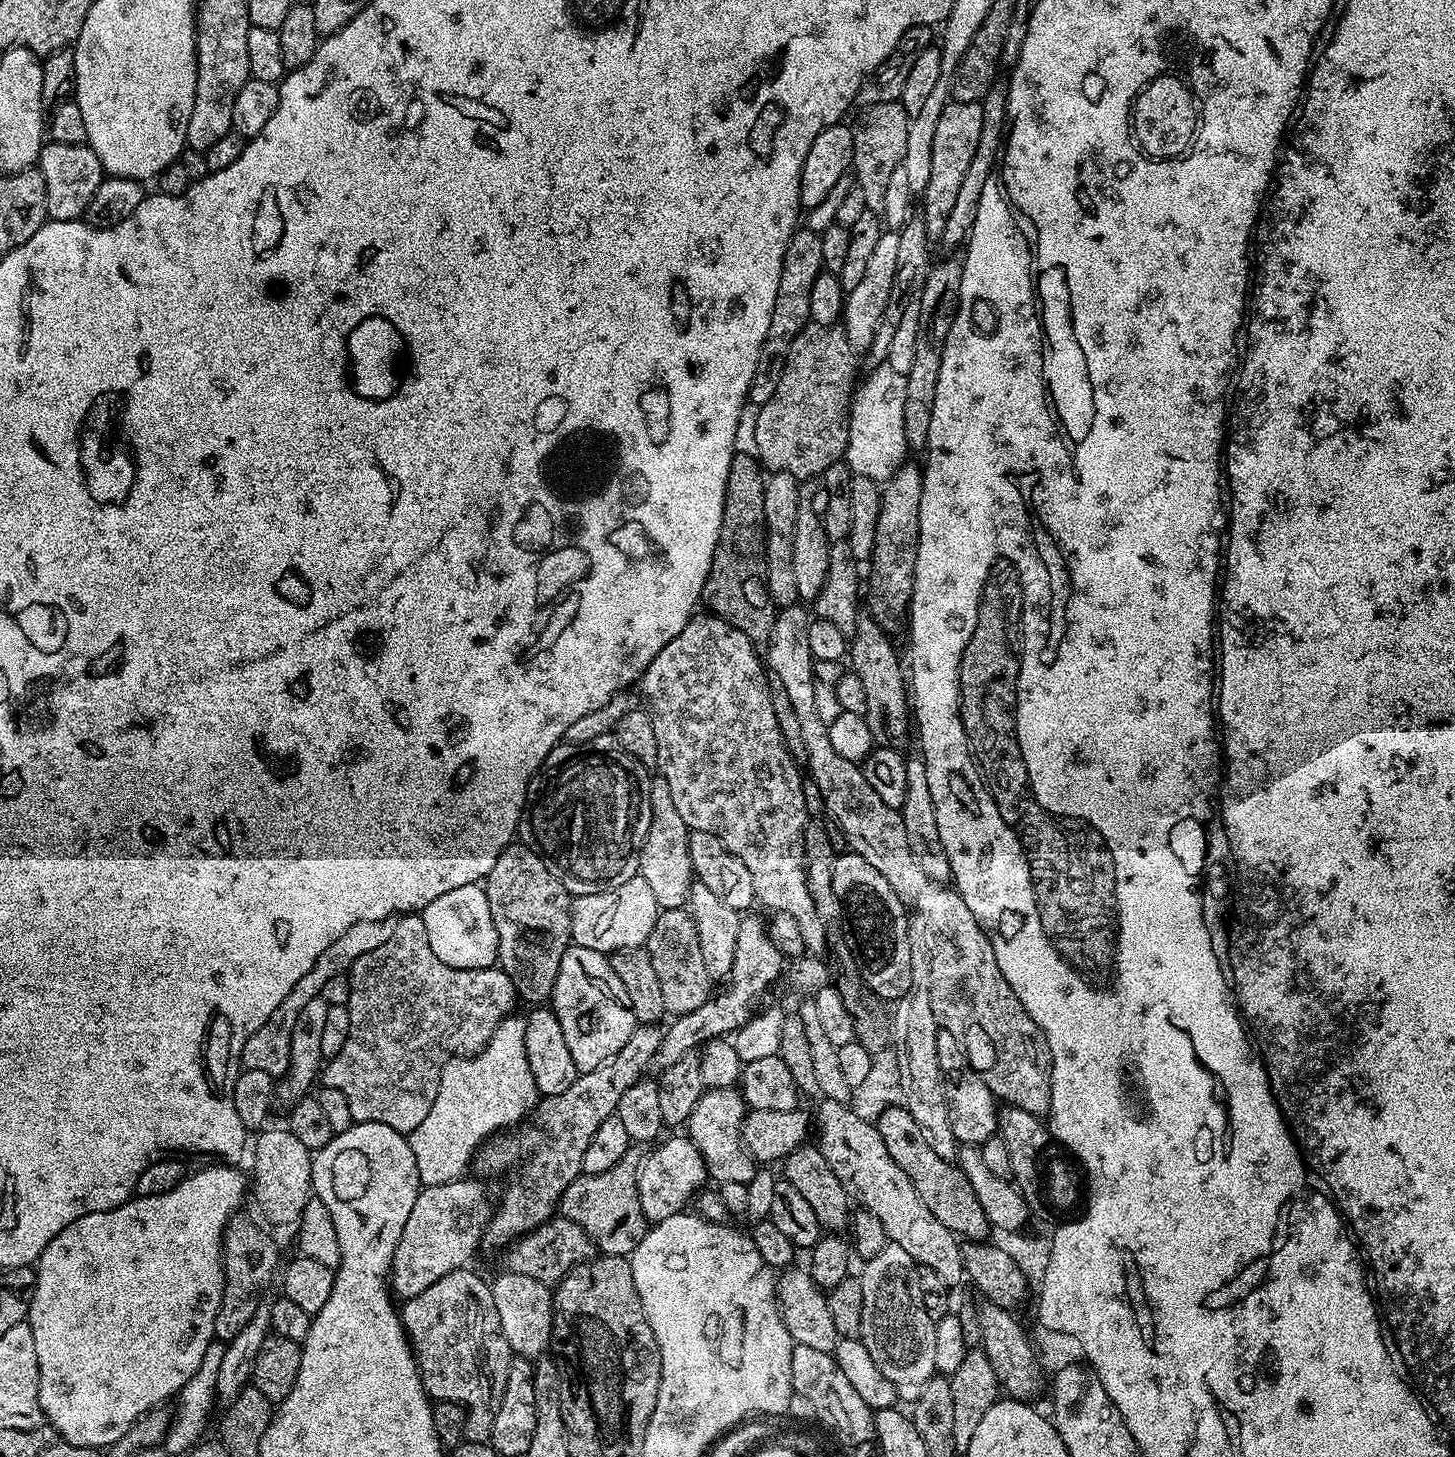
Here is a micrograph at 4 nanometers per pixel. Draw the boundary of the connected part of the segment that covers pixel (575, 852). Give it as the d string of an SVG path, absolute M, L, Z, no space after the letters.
M615 735L599 736L593 738L591 742L582 742L581 744L561 742L550 750L550 754L544 759L543 766L537 770L532 781L528 784L524 809L520 815L519 843L525 844L530 850L534 850L534 854L538 854L538 858L542 858L546 870L550 870L550 874L554 874L554 878L558 878L558 882L562 882L564 889L573 897L598 894L602 890L614 890L614 886L622 886L622 882L630 882L630 878L634 878L640 871L642 842L646 838L646 830L650 830L651 785L649 769L643 768L637 760L630 758L630 754L626 754L626 750L622 750L622 746L617 742Z

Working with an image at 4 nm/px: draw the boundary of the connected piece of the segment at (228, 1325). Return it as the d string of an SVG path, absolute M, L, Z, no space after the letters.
M237 1214L229 1219L227 1226L224 1228L224 1243L222 1245L222 1259L224 1262L224 1293L222 1294L222 1302L218 1306L218 1314L214 1318L214 1330L216 1331L215 1339L217 1341L227 1342L234 1339L238 1334L238 1330L242 1330L242 1326L246 1326L246 1322L250 1322L250 1318L254 1318L254 1310L258 1310L258 1306L262 1302L264 1291L272 1284L272 1279L277 1279L278 1264L276 1268L276 1244L245 1214Z

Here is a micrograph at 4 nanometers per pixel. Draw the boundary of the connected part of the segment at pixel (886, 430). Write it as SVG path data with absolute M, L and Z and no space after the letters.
M882 363L873 367L868 373L869 376L859 383L852 397L852 403L848 410L848 445L844 451L843 463L848 465L853 476L870 478L877 482L887 482L892 475L906 463L904 456L908 452L908 435L910 429L905 425L905 401L906 382L908 378L898 374L894 366Z

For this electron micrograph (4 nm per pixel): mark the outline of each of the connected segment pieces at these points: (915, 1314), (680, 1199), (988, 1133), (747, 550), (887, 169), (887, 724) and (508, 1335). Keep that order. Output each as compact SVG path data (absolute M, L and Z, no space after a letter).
M888 1242L880 1253L867 1260L863 1265L864 1273L859 1273L859 1280L862 1282L862 1326L858 1339L862 1346L874 1358L874 1366L894 1382L894 1390L901 1401L915 1402L918 1394L922 1394L922 1386L930 1382L932 1376L937 1375L936 1363L934 1362L934 1330L936 1320L916 1302L910 1294L909 1273L914 1268L914 1262L902 1246Z
M687 1135L672 1136L665 1144L659 1144L649 1156L647 1153L643 1157L640 1172L636 1175L638 1202L642 1202L642 1214L650 1222L681 1215L687 1209L684 1207L687 1204L689 1207L693 1197L705 1187L704 1180L709 1179L702 1154Z
M943 1030L937 1031L936 1037L938 1038L938 1066L942 1070L946 1102L950 1110L950 1130L954 1130L957 1145L985 1144L991 1136L997 1135L998 1132L1000 1112L997 1098L990 1090L990 1086L986 1086L986 1082L982 1082L982 1078L974 1070L974 1066L968 1060L968 1055L962 1050L958 1038L954 1038L954 1034Z
M737 452L730 462L722 510L722 526L712 565L704 583L702 604L711 615L721 616L730 626L760 646L765 643L778 611L768 597L766 578L766 526L764 525L765 469L759 459Z
M895 100L867 105L863 111L852 128L854 154L851 171L854 173L855 187L860 188L866 197L868 211L880 214L886 206L886 186L890 177L904 162L910 117L905 108Z
M861 615L850 638L850 671L858 674L866 689L866 726L870 726L873 741L880 746L900 746L910 728L910 692L906 687L906 672L900 669L900 660L892 649L892 640L885 629L871 615Z
M501 1272L496 1281L491 1281L490 1287L494 1294L494 1307L498 1309L498 1322L502 1322L502 1334L515 1355L543 1357L552 1343L553 1289L534 1278L526 1278L526 1274Z

